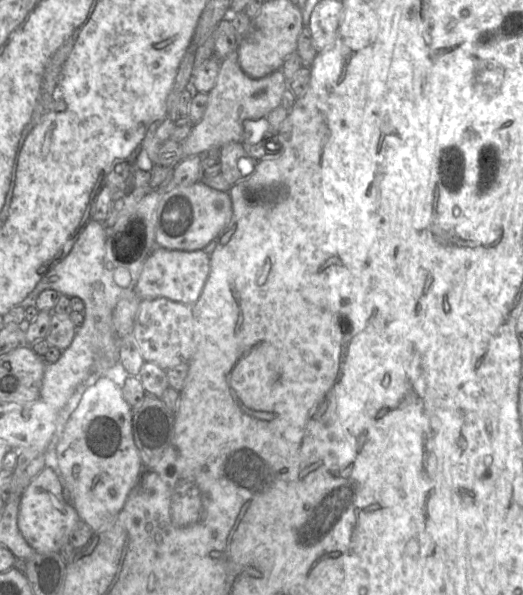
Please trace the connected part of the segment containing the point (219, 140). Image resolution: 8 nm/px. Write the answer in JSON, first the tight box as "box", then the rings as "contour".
{"box":[182,51,287,156],"contour":[[[238,51],[230,53],[221,61],[218,78],[208,93],[208,103],[202,119],[194,125],[189,136],[182,142],[184,156],[199,156],[213,148],[242,143],[247,124],[261,119],[280,106],[282,95],[287,88],[287,79],[281,69],[263,78],[251,78],[240,67]]]}

